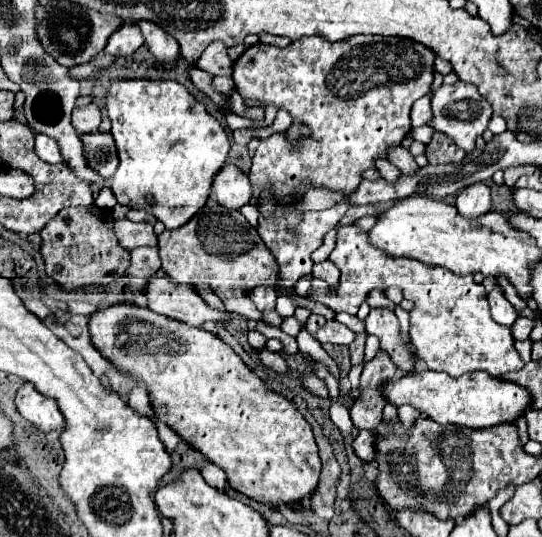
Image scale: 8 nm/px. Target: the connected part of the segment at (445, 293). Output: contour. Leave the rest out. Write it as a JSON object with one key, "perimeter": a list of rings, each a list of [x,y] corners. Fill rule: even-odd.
{"perimeter":[[[353,225],[337,229],[337,245],[329,255],[329,261],[341,271],[339,289],[311,291],[309,297],[337,313],[345,311],[349,315],[357,315],[359,305],[375,287],[401,287],[403,297],[413,301],[413,311],[409,311],[411,345],[415,355],[421,357],[431,371],[445,371],[447,375],[459,377],[481,369],[499,377],[525,365],[513,345],[511,327],[501,327],[493,321],[487,291],[483,283],[475,283],[471,275],[453,275],[453,271],[445,271],[445,267],[429,267],[415,259],[393,259],[371,247],[365,233]]]}

